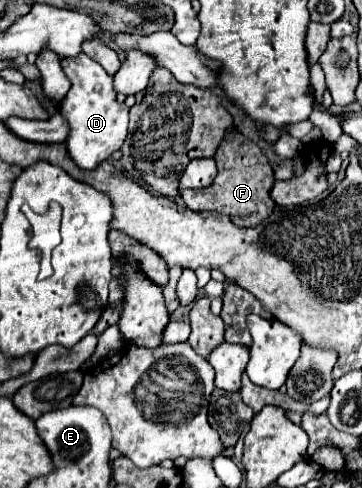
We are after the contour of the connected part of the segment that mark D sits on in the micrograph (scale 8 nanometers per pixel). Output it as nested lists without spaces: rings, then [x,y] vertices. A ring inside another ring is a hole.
[[[80,53],[76,57],[62,59],[60,63],[72,83],[66,101],[60,103],[60,115],[64,115],[64,119],[70,123],[66,147],[78,167],[94,171],[102,161],[108,161],[128,137],[128,107],[116,101],[112,77],[88,55]]]

